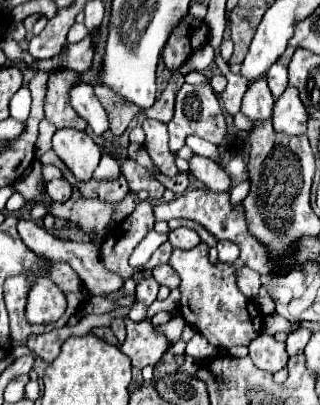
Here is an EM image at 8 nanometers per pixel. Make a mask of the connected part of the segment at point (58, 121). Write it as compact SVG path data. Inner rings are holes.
M62 68L52 74L48 80L48 94L46 94L46 120L56 124L56 128L76 128L84 130L86 122L76 114L76 110L70 104L70 92L64 88L64 84L76 84L80 82L80 74L68 68Z

